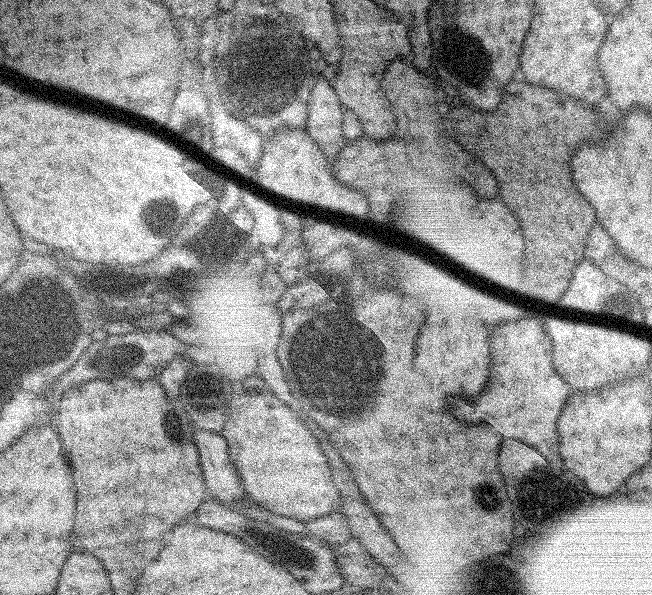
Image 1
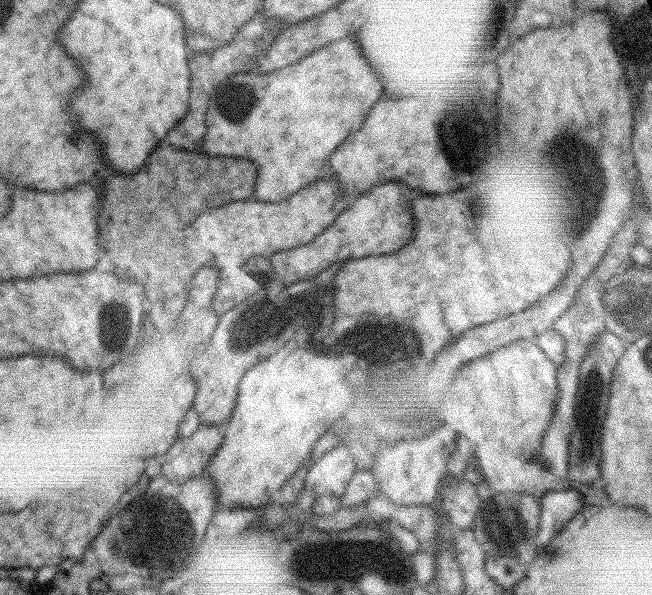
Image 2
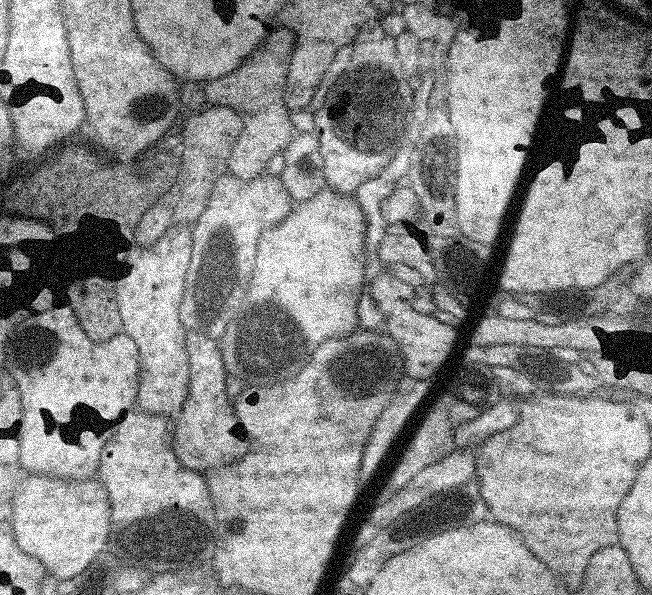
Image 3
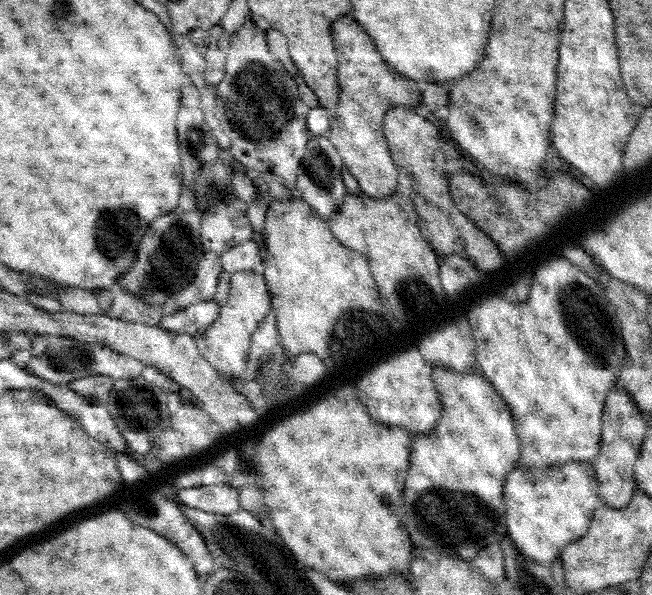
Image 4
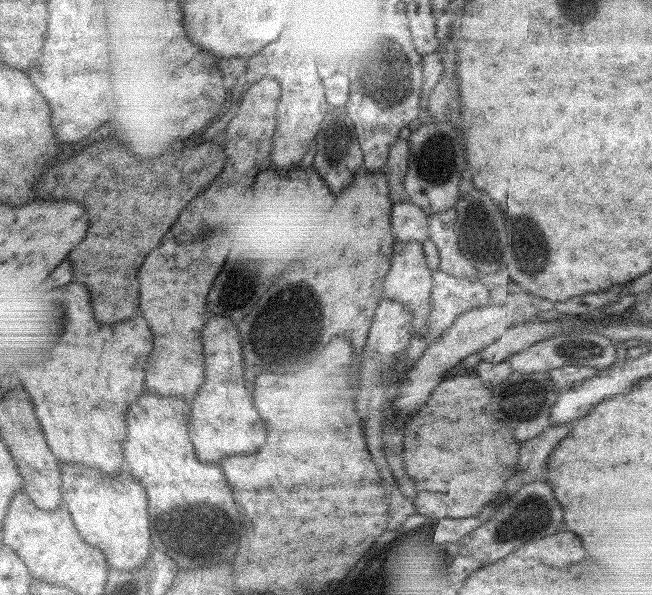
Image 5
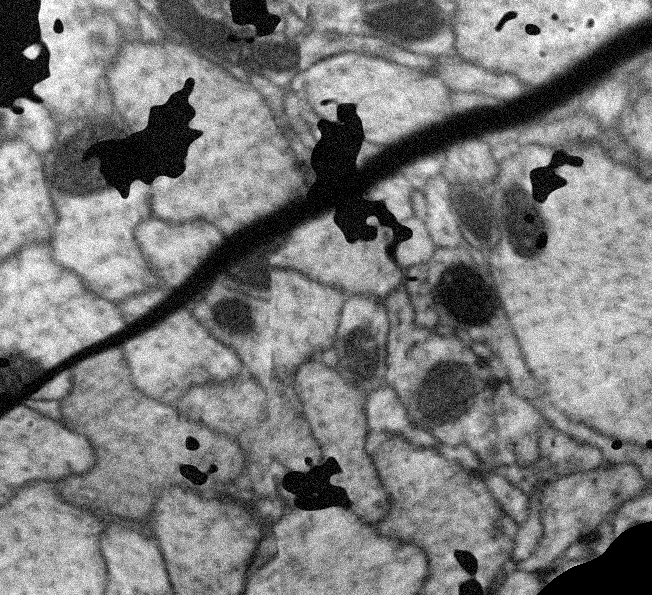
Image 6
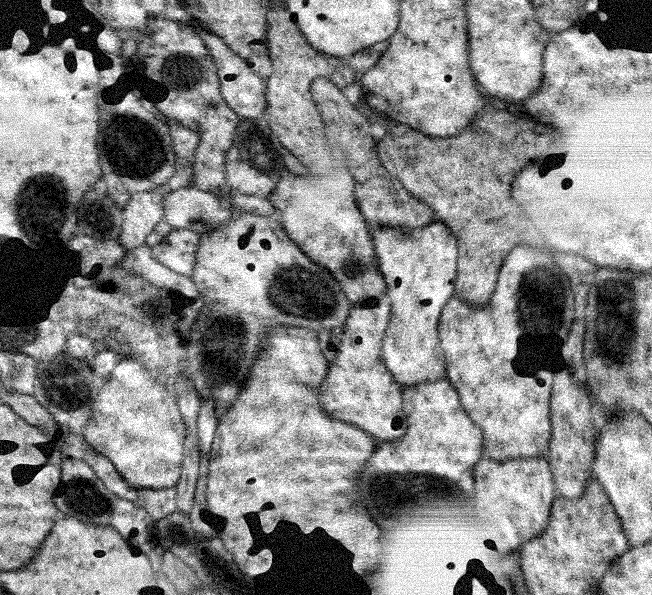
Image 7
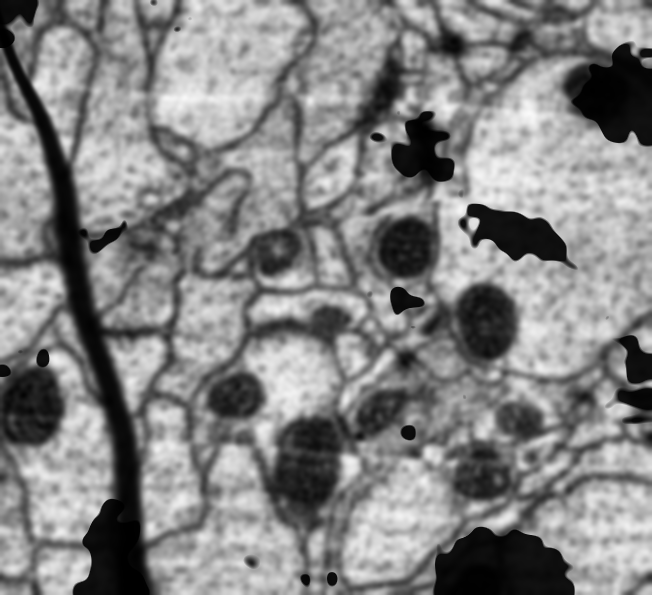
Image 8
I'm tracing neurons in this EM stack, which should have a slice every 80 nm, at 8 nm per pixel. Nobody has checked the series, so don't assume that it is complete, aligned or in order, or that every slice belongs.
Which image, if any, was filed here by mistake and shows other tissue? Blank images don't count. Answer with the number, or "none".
none

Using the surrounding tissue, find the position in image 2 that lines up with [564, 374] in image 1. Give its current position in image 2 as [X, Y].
[363, 117]

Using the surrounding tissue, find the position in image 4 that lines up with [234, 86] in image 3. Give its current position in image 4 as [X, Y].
[386, 73]

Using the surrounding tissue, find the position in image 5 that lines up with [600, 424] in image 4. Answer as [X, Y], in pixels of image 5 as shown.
[39, 409]

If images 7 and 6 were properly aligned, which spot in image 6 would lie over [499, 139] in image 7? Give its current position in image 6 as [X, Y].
[114, 483]

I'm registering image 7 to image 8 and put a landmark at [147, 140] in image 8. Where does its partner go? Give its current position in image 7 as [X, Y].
[399, 52]

